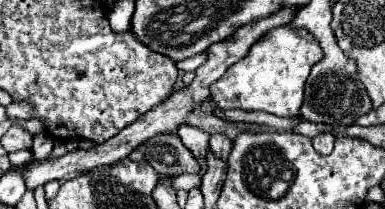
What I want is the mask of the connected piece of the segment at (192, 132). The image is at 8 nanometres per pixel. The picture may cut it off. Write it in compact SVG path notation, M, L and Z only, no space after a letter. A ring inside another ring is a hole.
M182 125L178 129L178 137L182 139L182 143L192 151L192 155L198 159L198 165L200 165L200 177L204 175L206 171L206 161L204 161L204 155L208 153L208 139L210 135L204 133L202 129L198 127L192 127L192 125Z

